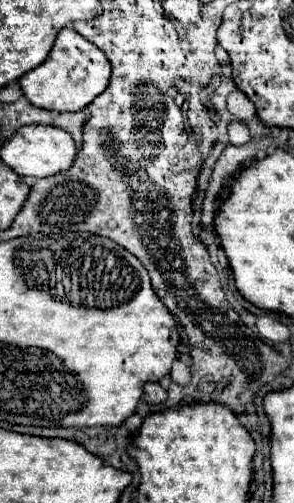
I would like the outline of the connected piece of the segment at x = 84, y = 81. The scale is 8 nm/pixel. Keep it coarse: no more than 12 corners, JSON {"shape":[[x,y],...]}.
{"shape":[[61,29],[49,57],[25,73],[25,97],[81,111],[111,79],[105,53]]}

